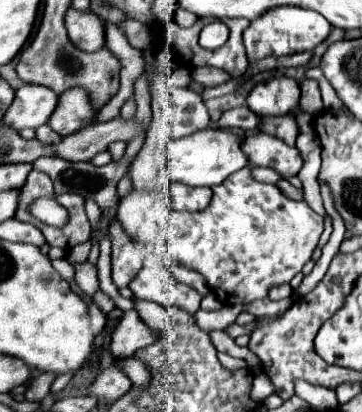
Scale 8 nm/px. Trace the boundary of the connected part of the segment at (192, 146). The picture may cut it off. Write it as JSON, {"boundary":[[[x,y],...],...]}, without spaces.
{"boundary":[[[208,129],[208,131],[196,131],[188,137],[182,137],[170,143],[168,169],[170,169],[172,181],[178,181],[190,187],[214,187],[222,183],[232,173],[250,165],[248,155],[242,151],[242,141],[244,139],[232,131]]]}

